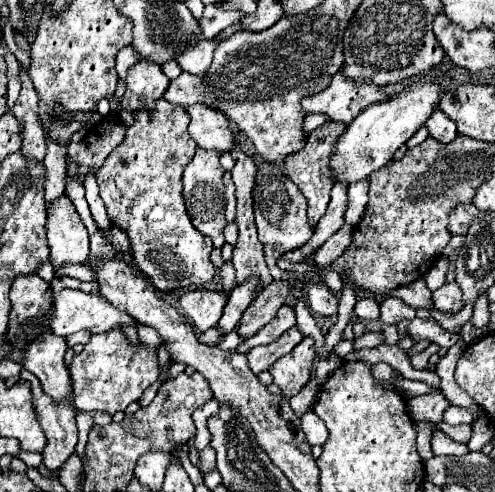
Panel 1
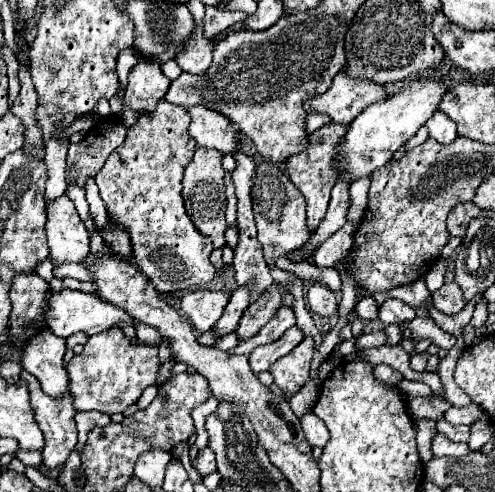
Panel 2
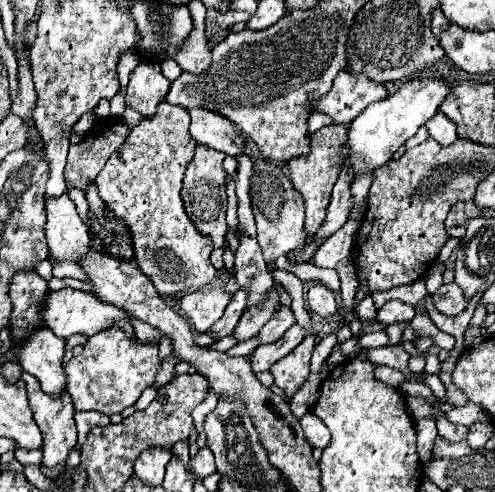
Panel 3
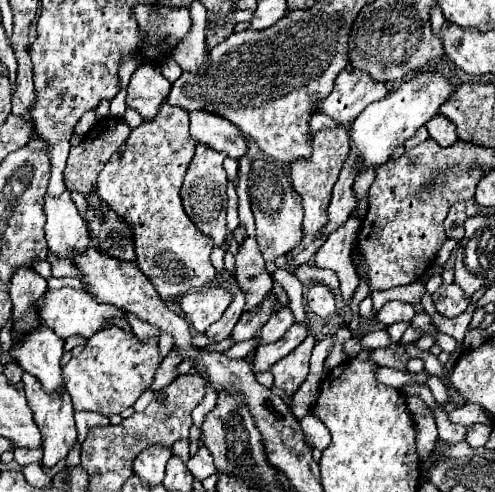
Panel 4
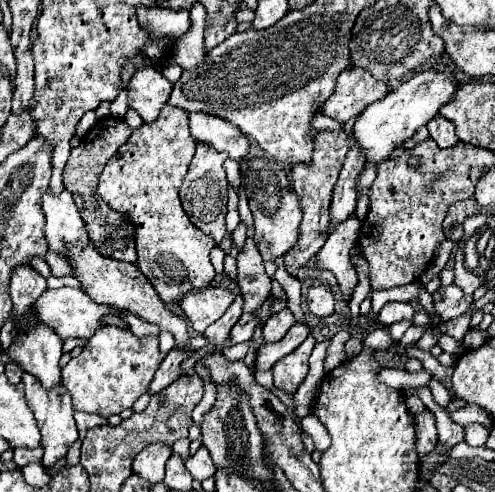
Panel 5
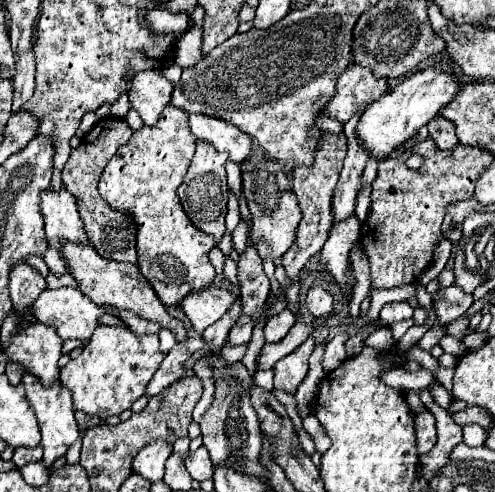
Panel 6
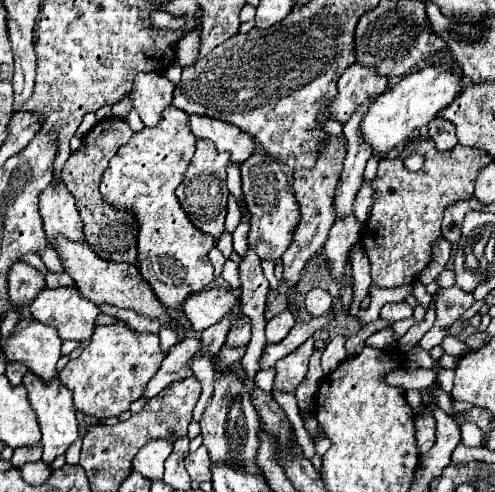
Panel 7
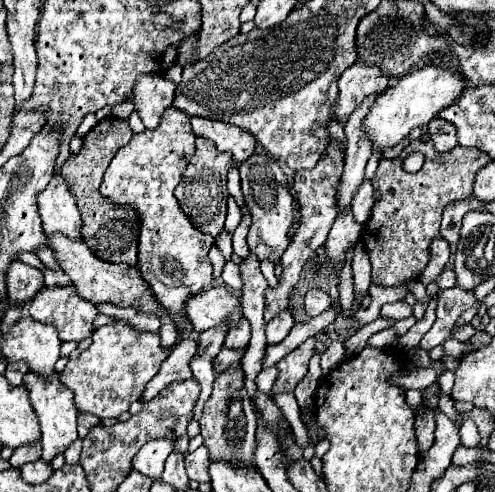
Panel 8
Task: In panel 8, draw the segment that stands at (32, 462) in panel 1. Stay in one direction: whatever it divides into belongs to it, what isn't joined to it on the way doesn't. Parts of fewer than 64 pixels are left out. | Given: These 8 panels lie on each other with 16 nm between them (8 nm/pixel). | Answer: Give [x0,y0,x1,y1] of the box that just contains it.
[8,440,42,468]

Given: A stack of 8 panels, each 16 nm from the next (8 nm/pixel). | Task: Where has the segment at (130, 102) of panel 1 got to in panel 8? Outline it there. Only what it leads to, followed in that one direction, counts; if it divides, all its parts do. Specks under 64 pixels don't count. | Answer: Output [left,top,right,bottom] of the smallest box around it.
[134,76,176,128]

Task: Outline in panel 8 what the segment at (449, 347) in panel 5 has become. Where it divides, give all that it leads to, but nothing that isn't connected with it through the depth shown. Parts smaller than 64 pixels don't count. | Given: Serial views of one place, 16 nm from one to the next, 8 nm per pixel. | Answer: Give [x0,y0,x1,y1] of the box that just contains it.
[442,338,474,358]

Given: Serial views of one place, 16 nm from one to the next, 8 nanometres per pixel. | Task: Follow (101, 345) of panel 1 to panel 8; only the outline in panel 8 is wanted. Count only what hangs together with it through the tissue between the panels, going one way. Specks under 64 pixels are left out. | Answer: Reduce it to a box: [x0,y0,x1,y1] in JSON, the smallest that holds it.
[60,320,170,418]

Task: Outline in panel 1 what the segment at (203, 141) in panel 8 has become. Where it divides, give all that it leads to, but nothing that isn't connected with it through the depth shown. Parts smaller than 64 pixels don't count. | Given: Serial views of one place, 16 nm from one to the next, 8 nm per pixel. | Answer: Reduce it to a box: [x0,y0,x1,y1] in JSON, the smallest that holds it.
[184,148,226,248]

